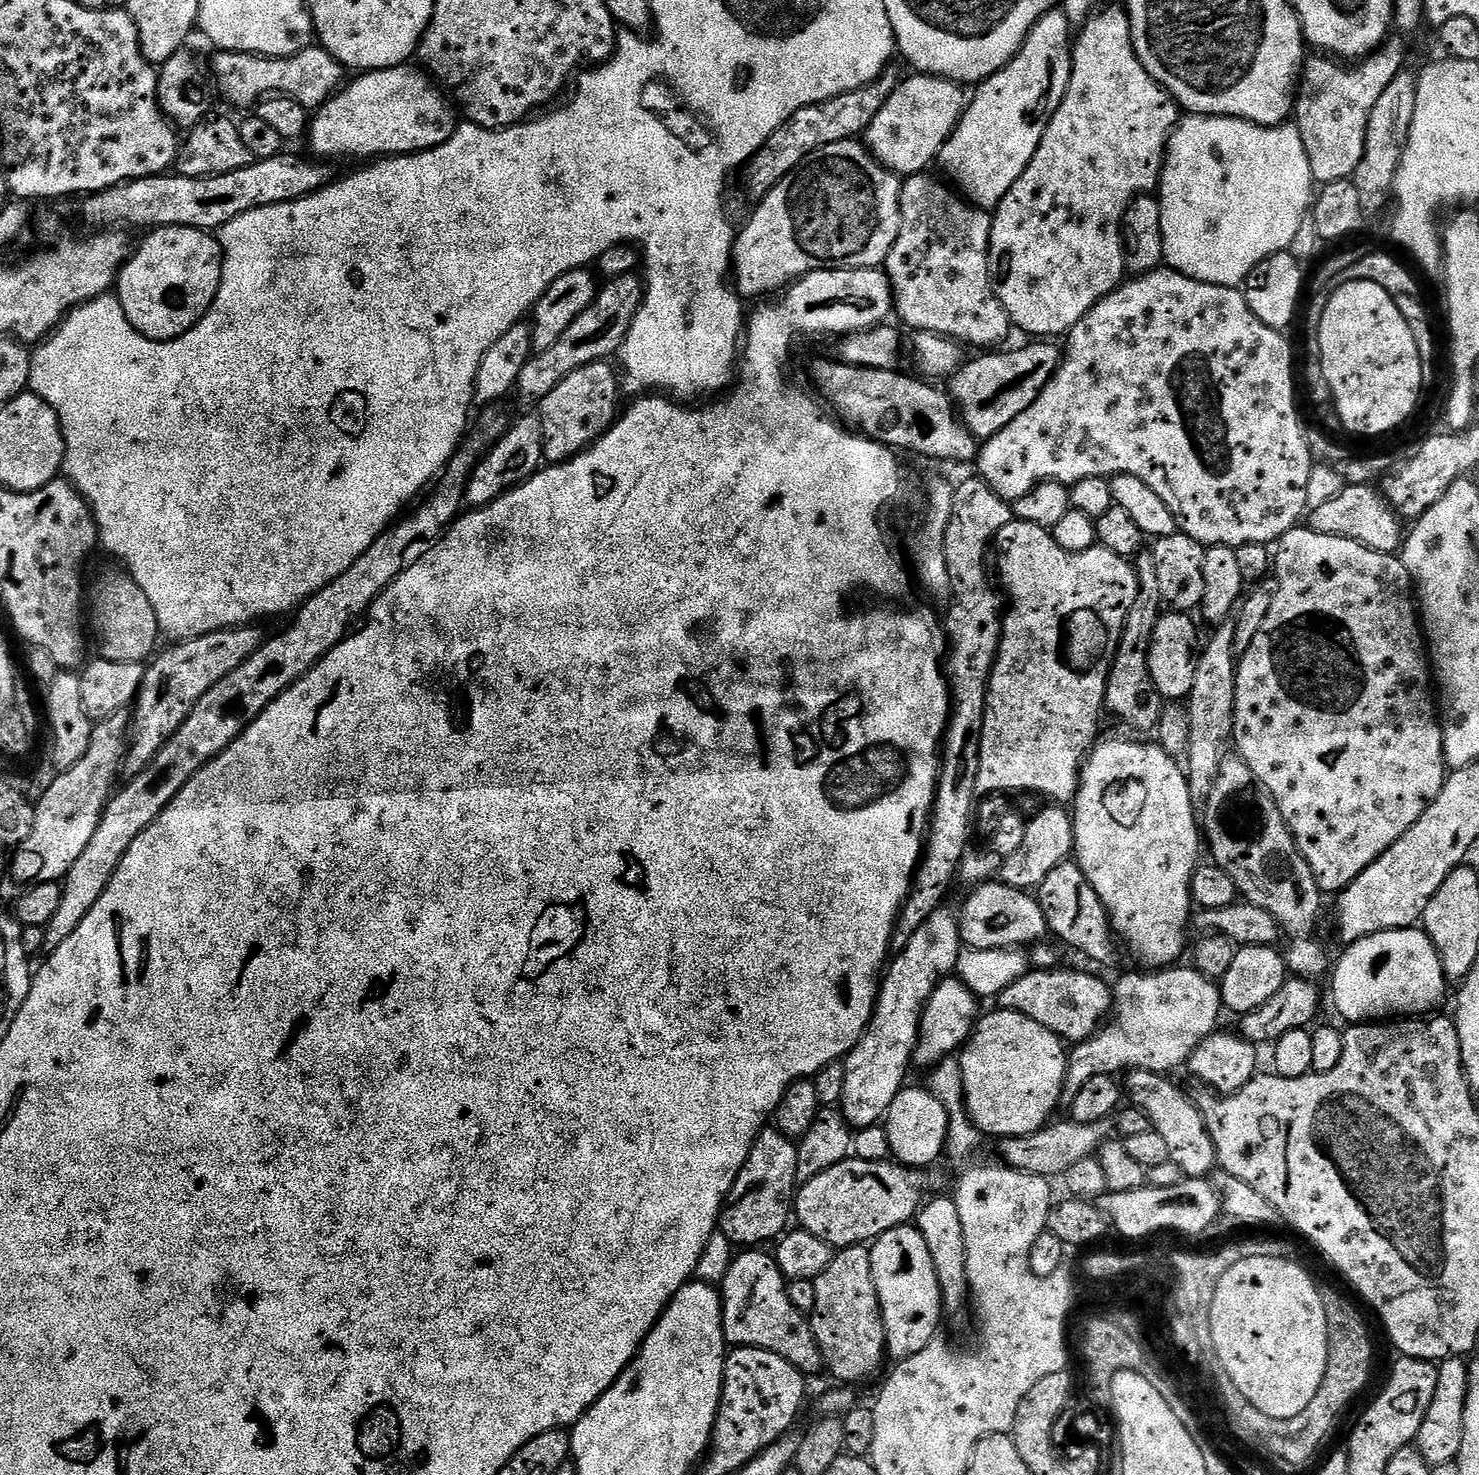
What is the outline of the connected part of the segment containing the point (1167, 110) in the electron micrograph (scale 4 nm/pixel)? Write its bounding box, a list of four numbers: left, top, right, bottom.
[988,7,1182,338]

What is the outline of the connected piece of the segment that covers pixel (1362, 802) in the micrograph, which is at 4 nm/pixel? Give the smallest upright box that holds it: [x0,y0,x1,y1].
[1232,526,1446,894]

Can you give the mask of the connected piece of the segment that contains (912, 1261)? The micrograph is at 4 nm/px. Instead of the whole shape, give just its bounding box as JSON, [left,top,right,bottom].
[871,1226,945,1362]

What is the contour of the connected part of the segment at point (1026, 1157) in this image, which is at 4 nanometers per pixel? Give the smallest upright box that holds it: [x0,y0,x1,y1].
[999,1118,1114,1178]

